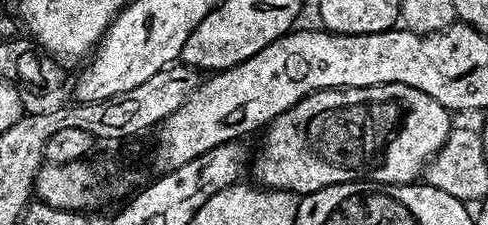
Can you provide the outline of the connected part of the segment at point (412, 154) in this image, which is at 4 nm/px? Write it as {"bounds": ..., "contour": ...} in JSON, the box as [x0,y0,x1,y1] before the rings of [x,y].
{"bounds":[253,83,452,195],"contour":[[[405,83],[322,89],[301,99],[289,107],[289,111],[277,115],[262,134],[264,137],[259,145],[259,154],[253,157],[254,180],[264,189],[280,189],[296,195],[306,195],[337,183],[364,179],[373,185],[409,185],[420,180],[427,162],[451,134],[451,117],[452,114],[441,103],[437,103],[437,99]]]}

